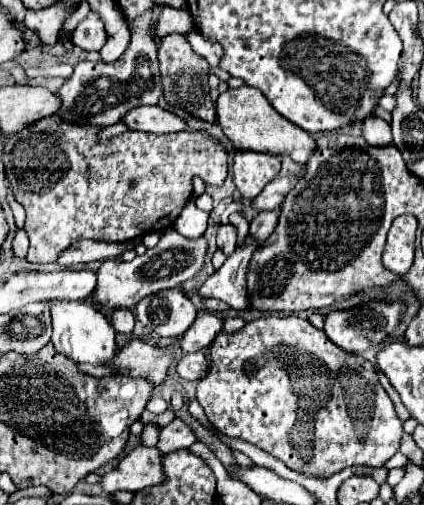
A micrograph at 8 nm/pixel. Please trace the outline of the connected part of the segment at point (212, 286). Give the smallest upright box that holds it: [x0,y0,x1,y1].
[197,238,259,310]

